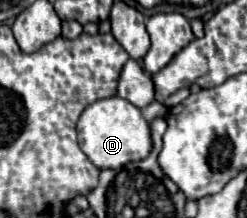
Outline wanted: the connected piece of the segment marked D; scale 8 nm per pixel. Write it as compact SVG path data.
M112 96L112 98L96 100L82 112L76 128L78 128L78 142L82 152L100 170L106 168L116 170L118 166L124 166L128 162L138 162L146 158L146 154L150 154L150 146L152 146L150 126L144 120L140 108L126 102L124 98Z

